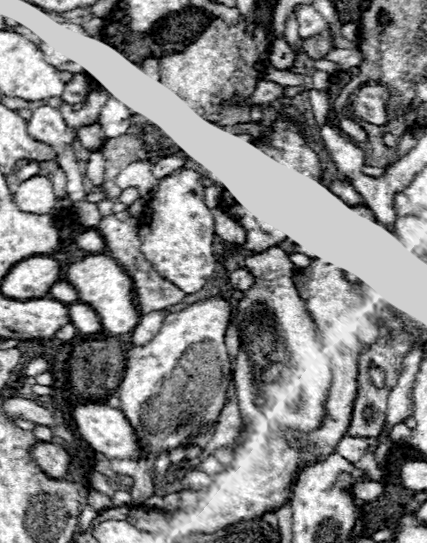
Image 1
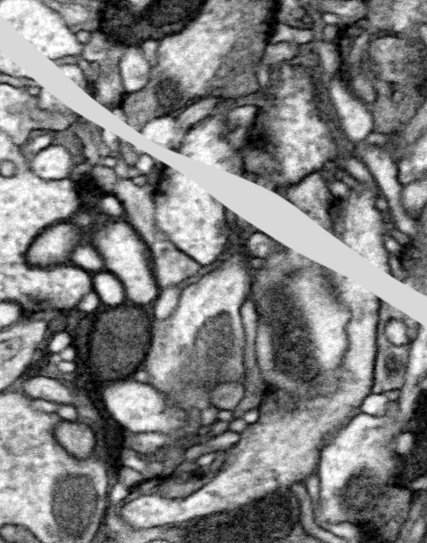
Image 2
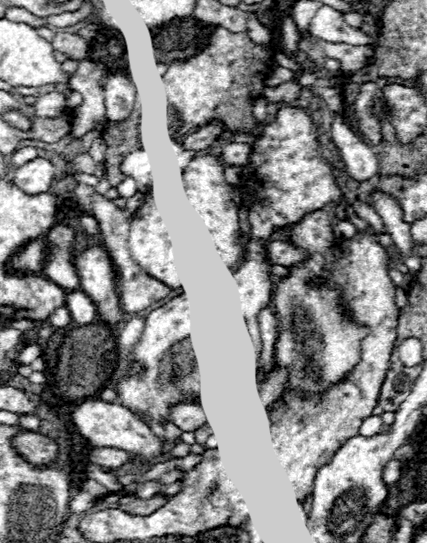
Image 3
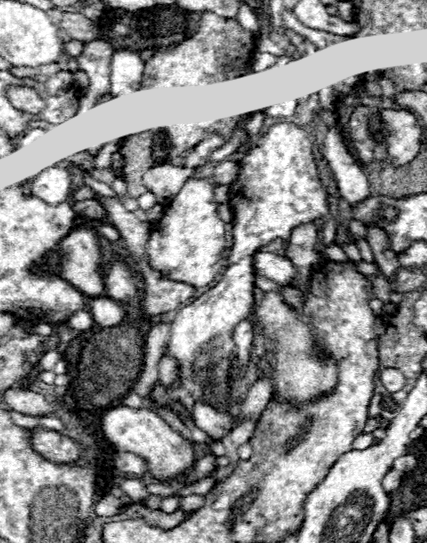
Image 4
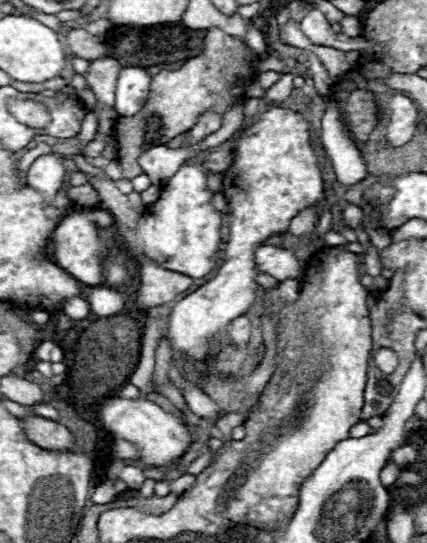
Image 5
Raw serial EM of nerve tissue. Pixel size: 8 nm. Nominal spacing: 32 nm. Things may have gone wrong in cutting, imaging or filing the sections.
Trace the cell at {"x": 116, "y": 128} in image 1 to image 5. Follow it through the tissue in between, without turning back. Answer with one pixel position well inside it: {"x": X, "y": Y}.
{"x": 133, "y": 89}

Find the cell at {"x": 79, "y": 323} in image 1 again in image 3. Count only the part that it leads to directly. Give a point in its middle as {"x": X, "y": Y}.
{"x": 83, "y": 311}

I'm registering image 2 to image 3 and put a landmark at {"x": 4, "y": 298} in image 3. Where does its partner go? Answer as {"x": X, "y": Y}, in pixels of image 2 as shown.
{"x": 29, "y": 288}

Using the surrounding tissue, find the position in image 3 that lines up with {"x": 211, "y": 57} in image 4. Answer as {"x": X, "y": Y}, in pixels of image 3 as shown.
{"x": 225, "y": 71}

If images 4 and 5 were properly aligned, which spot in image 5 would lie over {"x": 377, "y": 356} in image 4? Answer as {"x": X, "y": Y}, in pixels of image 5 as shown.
{"x": 370, "y": 335}

